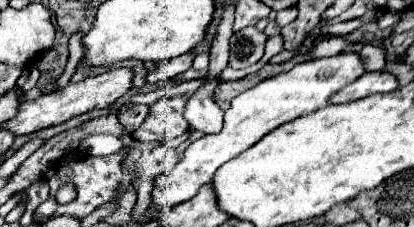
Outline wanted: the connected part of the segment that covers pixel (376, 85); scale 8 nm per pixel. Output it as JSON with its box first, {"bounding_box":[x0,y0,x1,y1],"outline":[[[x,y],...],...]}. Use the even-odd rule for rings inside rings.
{"bounding_box":[330,72,398,104],"outline":[[[374,72],[374,74],[364,74],[360,76],[356,82],[348,84],[346,88],[342,88],[340,92],[330,96],[330,104],[344,104],[344,102],[354,102],[360,98],[366,98],[370,94],[388,94],[394,92],[398,86],[396,76],[388,74],[388,72]]]}

